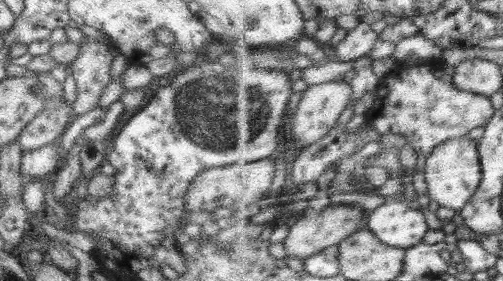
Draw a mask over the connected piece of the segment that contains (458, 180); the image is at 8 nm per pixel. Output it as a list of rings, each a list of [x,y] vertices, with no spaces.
[[[469,135],[441,143],[427,157],[425,165],[429,197],[440,202],[442,206],[457,209],[458,213],[467,206],[483,182],[483,160],[481,159],[480,144],[474,139],[470,139]]]

